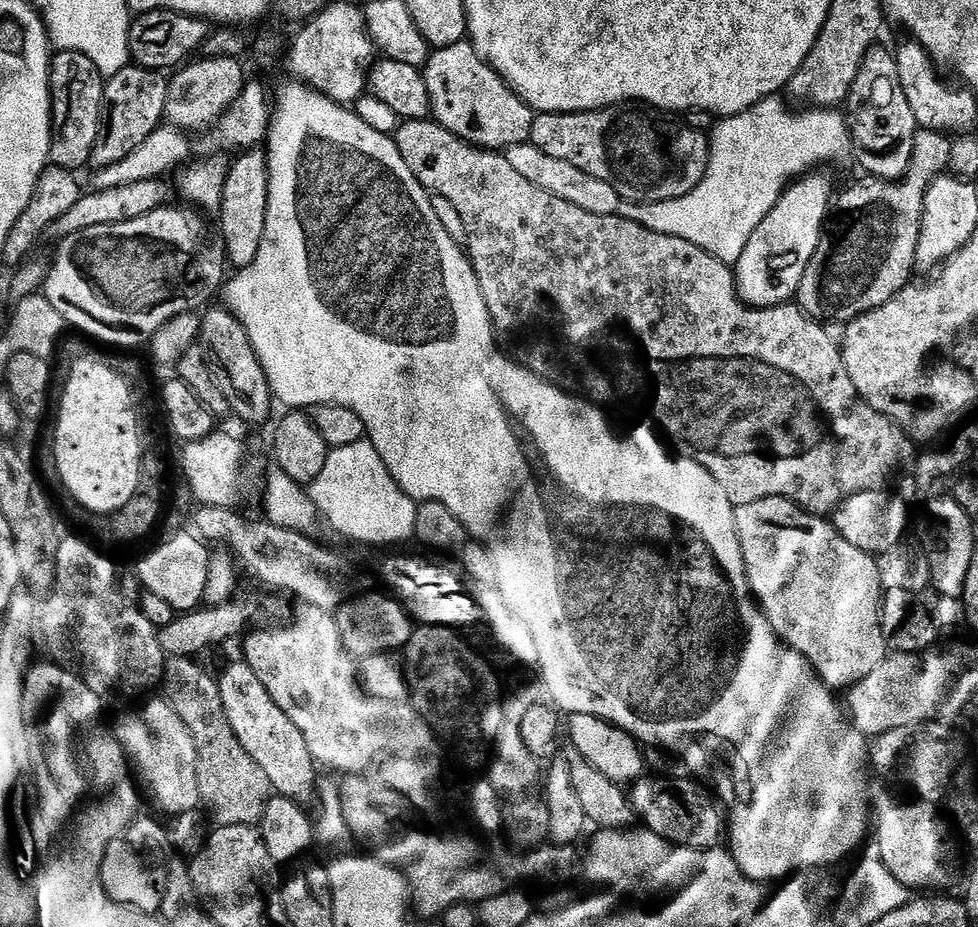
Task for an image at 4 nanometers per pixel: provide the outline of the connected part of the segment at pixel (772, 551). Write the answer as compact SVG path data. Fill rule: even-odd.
M764 496L736 508L736 525L748 587L763 610L765 620L770 621L772 629L789 647L796 648L807 657L825 684L840 690L840 687L843 689L866 678L866 674L870 674L870 670L889 655L890 645L884 639L880 625L882 568L876 565L877 557L846 542L835 523L828 521L827 524L824 520L827 519L823 515L801 507L792 512L788 520L780 520L780 504L776 504L776 496Z

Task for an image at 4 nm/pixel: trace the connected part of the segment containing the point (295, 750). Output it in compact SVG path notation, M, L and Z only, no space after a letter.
M247 662L232 664L224 673L219 673L220 693L222 694L222 704L224 713L227 714L228 724L231 725L236 737L242 742L242 746L254 758L266 774L272 778L272 787L279 795L289 796L292 800L308 802L312 796L312 791L316 788L316 764L317 757L313 756L312 748L308 745L302 730L294 724L294 718L278 706L276 699L266 690L262 678L252 669Z

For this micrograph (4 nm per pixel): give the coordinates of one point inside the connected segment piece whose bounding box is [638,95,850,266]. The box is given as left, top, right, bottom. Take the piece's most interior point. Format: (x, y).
(749, 150)

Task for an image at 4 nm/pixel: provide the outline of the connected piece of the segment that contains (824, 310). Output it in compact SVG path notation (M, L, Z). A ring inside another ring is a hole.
M920 128L917 131L915 138L911 142L912 149L912 162L909 165L909 171L905 172L897 180L883 180L881 176L869 176L867 174L861 175L861 180L856 180L849 186L845 192L837 191L834 199L828 209L828 218L824 222L824 230L830 230L830 240L828 240L828 246L826 246L826 254L822 258L822 264L818 266L818 292L812 292L806 296L804 292L803 298L798 301L801 308L813 318L825 318L824 316L844 316L849 314L859 314L867 312L870 308L877 308L884 304L892 296L896 295L905 284L909 283L911 272L914 272L916 268L916 251L918 250L918 234L920 233L920 227L922 226L922 206L924 205L924 195L928 189L928 181L933 176L937 176L943 173L945 169L949 167L951 162L951 144L952 140L943 132L938 132L933 128Z

